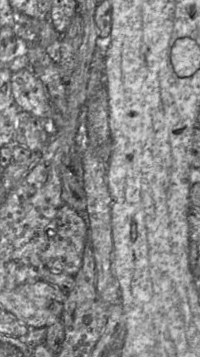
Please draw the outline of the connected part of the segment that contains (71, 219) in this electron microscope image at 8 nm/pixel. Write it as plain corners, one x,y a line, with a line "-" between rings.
64,204
49,225
48,237
48,245
40,254
44,266
54,272
75,276
89,242
86,218

